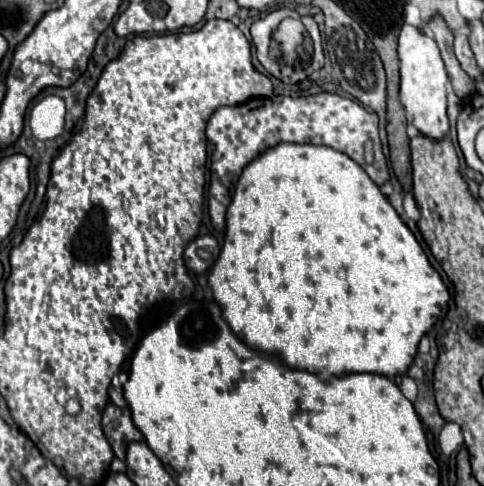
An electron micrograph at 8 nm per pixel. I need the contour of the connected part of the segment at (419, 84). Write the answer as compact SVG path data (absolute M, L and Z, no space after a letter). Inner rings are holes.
M403 25L399 33L399 61L401 61L401 103L407 115L413 117L415 129L433 139L441 141L449 135L447 119L447 71L443 69L443 59L433 37L419 31L413 25Z

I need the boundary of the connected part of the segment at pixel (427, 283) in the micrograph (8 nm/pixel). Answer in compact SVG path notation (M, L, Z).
M281 143L277 147L267 149L261 157L257 157L243 169L233 193L233 201L227 209L225 243L217 263L209 273L209 285L213 289L215 301L221 307L223 319L229 323L237 339L245 341L247 347L259 353L279 357L291 369L305 369L315 375L335 375L335 377L349 373L377 373L385 377L403 375L415 359L421 337L437 323L437 319L447 309L447 301L449 301L449 291L441 275L433 269L423 247L417 243L409 227L399 219L387 197L379 191L379 187L351 157L323 145Z

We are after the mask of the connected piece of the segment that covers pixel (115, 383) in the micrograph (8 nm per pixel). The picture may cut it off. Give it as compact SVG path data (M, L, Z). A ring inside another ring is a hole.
M119 373L119 375L111 381L111 387L109 387L109 397L111 397L111 401L113 401L115 405L119 405L119 407L127 407L127 401L125 401L125 397L123 397L123 385L125 385L125 381L127 381L127 375L125 375L125 373Z

